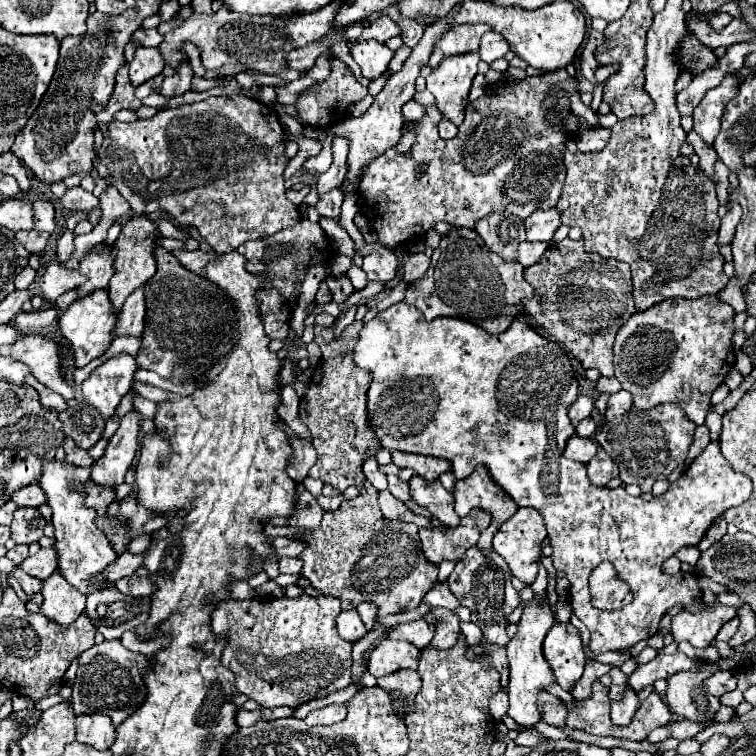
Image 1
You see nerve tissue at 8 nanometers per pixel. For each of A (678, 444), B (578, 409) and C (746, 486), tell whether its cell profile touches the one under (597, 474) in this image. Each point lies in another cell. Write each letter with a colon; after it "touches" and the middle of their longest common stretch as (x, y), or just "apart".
A: touches (611, 458)
B: apart
C: touches (589, 479)

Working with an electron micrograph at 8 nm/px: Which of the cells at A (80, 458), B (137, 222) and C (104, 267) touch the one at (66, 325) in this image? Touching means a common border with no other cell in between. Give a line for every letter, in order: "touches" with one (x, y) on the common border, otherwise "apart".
A: apart
B: touches (110, 301)
C: touches (93, 291)

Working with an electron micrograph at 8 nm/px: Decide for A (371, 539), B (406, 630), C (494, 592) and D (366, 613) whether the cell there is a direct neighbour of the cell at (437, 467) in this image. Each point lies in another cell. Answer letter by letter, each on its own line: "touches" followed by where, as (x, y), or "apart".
A: apart
B: apart
C: apart
D: apart

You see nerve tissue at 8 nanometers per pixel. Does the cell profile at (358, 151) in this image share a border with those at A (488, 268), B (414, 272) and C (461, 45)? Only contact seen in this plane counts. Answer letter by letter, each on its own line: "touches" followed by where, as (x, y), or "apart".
A: apart
B: apart
C: touches (436, 42)

